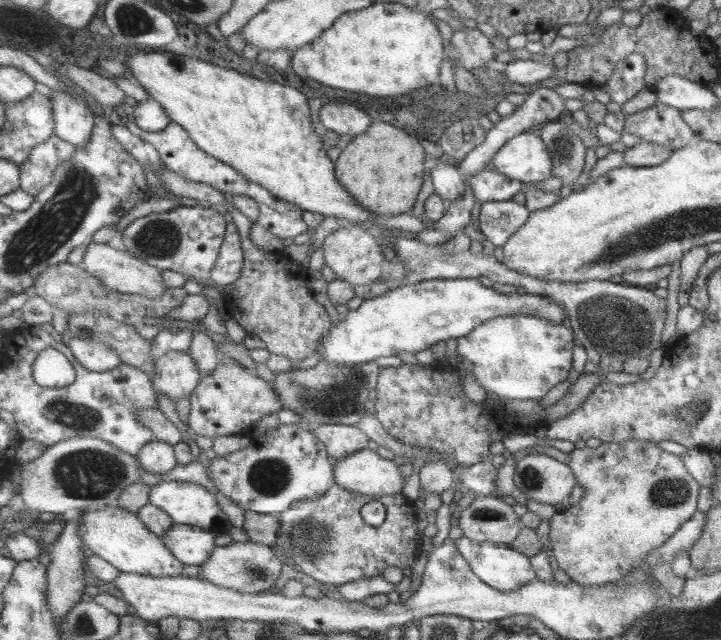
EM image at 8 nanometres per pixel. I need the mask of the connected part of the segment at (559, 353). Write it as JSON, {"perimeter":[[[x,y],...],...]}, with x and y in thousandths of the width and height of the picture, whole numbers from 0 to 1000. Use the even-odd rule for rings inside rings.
{"perimeter":[[[730,491],[689,494],[659,509],[650,522],[634,530],[632,552],[641,572],[650,578],[664,605],[698,625],[750,625],[771,600],[781,598],[792,575],[792,544],[799,538],[786,505],[759,503]]]}

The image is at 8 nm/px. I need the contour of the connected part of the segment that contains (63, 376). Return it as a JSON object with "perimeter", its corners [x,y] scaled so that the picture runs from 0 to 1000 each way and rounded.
{"perimeter":[[[68,542],[54,550],[46,566],[46,594],[62,606],[87,606],[98,602],[104,583],[86,552]]]}

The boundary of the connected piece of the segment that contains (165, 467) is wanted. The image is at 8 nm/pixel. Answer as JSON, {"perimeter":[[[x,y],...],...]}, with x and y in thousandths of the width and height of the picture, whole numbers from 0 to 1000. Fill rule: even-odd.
{"perimeter":[[[225,688],[205,691],[191,714],[197,731],[212,742],[234,741],[247,727],[243,698]]]}

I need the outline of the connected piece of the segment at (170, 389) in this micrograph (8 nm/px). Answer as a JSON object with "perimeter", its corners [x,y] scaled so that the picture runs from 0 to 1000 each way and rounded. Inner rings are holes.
{"perimeter":[[[239,547],[216,566],[218,588],[212,598],[216,611],[229,614],[237,627],[264,623],[280,595],[280,580],[268,553]]]}

